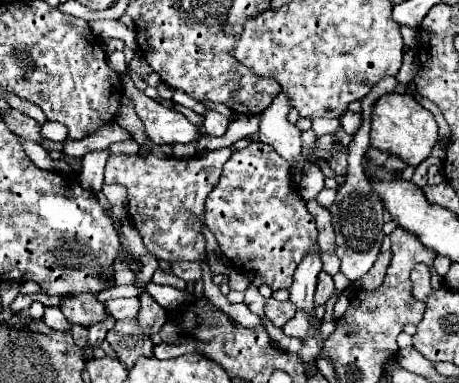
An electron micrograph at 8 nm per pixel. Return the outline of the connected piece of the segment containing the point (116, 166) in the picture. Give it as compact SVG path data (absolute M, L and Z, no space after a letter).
M216 149L198 153L190 159L178 157L156 157L156 155L110 155L104 169L104 183L124 185L128 191L128 213L138 227L144 247L158 261L206 261L206 239L202 233L204 227L204 201L212 187L222 175L222 165L232 155L230 149Z

